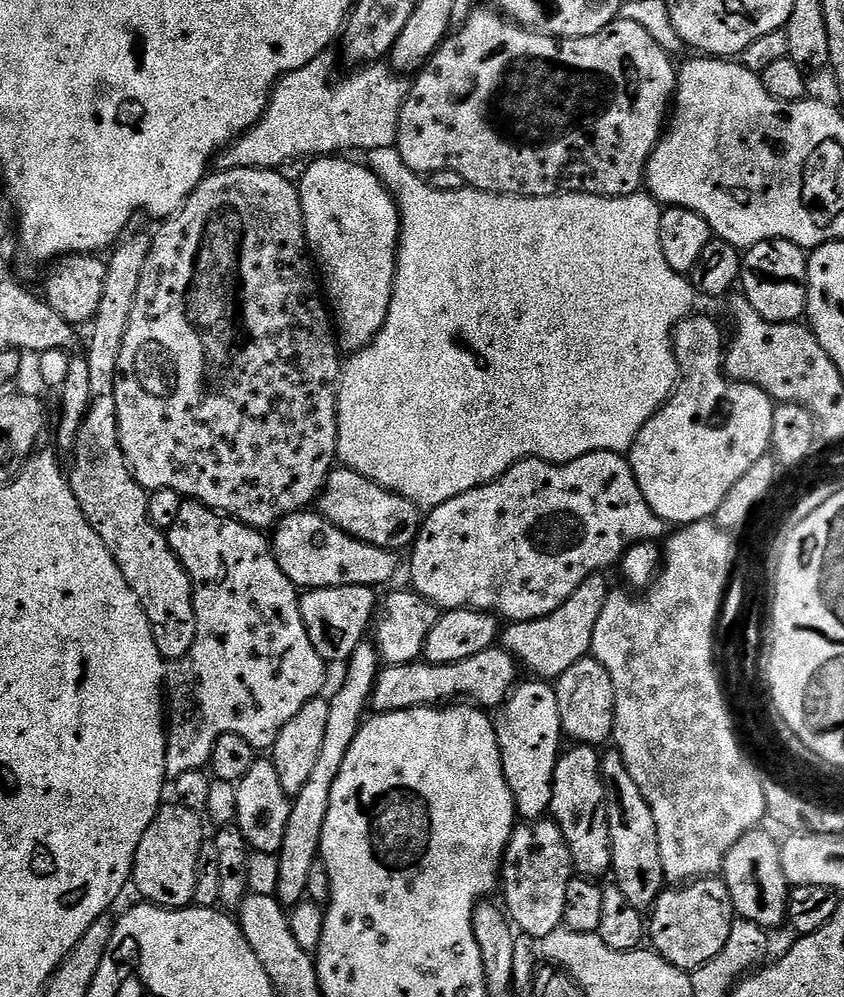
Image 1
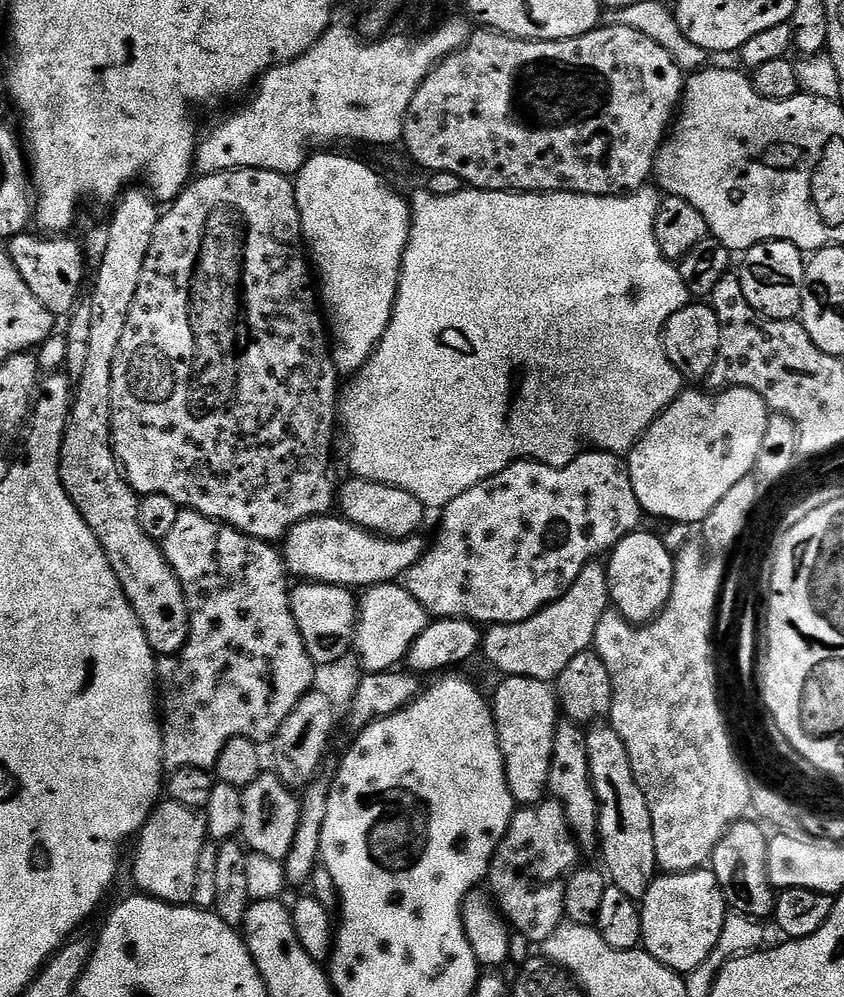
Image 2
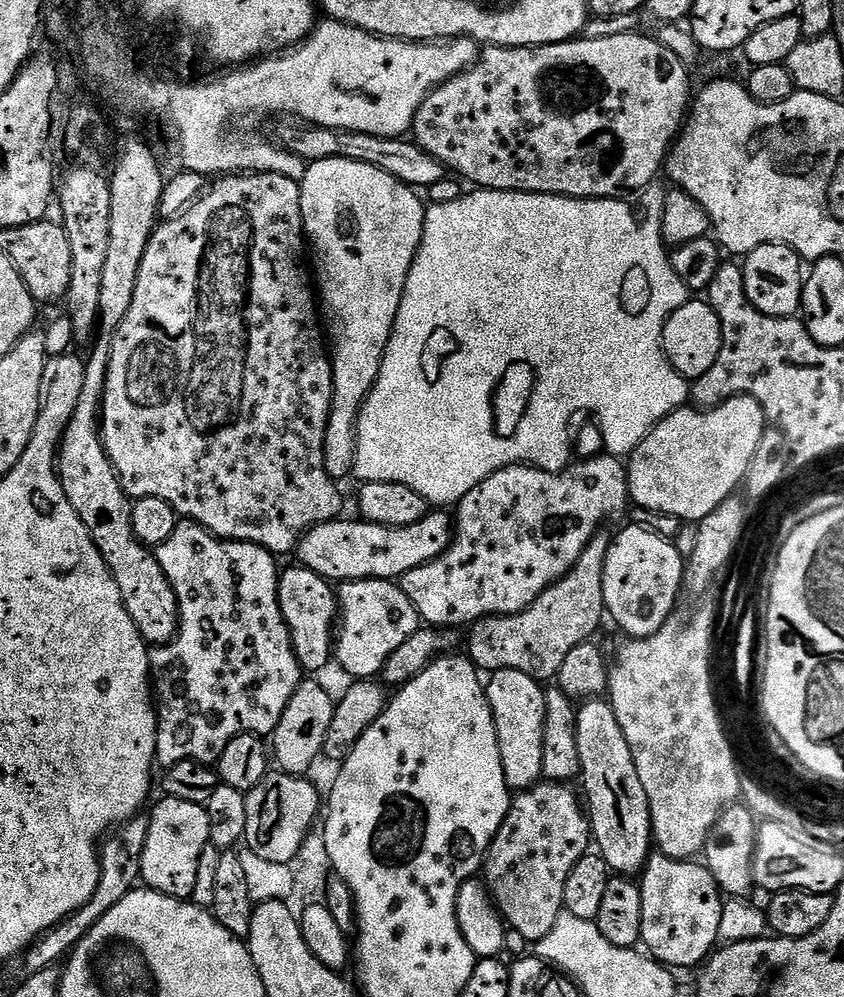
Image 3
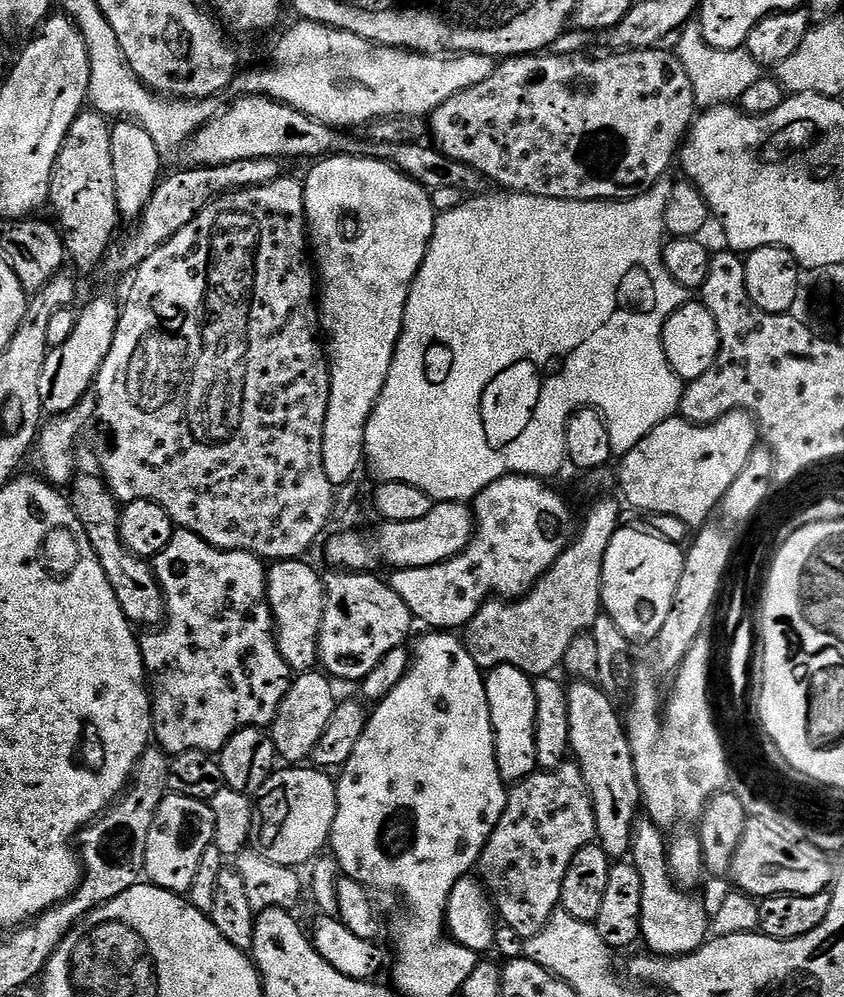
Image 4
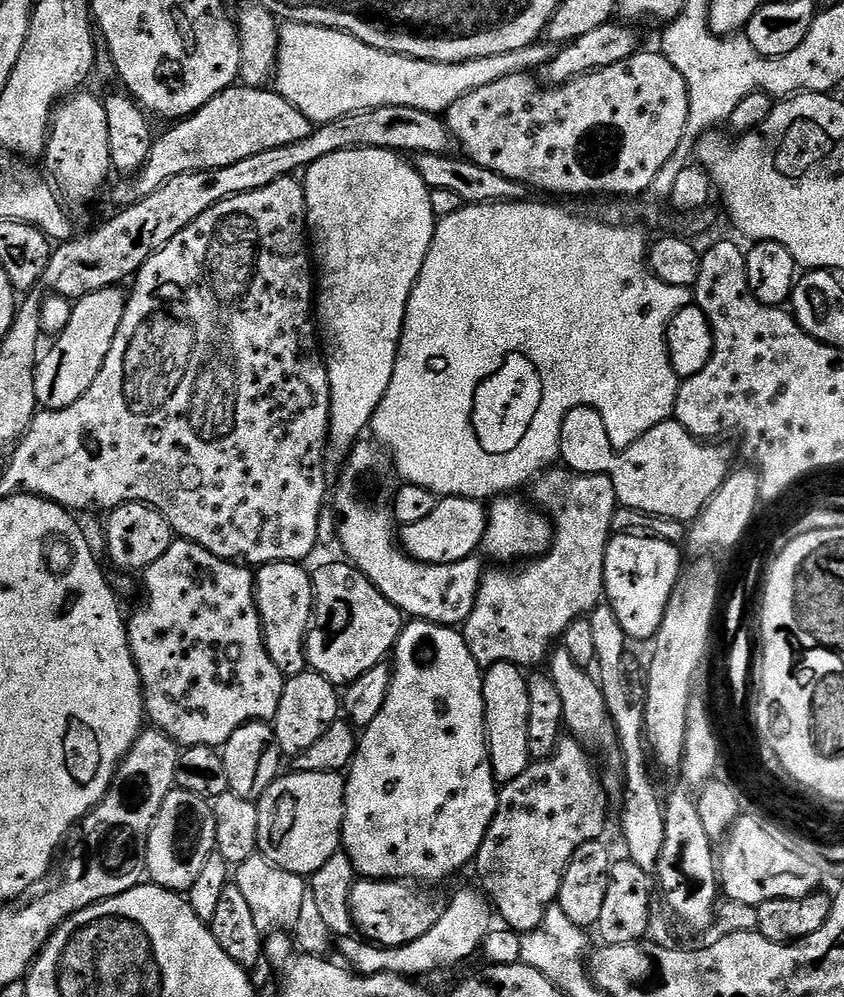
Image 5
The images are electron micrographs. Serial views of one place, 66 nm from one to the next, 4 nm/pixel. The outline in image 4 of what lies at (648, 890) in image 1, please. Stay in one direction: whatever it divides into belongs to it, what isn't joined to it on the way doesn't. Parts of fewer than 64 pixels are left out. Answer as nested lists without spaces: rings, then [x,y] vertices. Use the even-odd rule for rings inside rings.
[[[596,682],[567,685],[570,704],[570,752],[580,767],[594,806],[596,840],[609,858],[624,858],[632,850],[632,829],[642,808],[642,793],[634,770],[634,758],[625,721],[617,705]]]

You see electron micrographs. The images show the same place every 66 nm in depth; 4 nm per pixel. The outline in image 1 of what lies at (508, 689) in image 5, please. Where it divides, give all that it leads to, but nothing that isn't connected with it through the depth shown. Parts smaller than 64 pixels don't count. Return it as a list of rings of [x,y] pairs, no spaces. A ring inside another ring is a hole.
[[[536,678],[529,681],[529,684],[517,683],[494,716],[502,770],[516,803],[516,815],[524,822],[543,820],[549,815],[554,794],[554,766],[561,754],[560,740],[564,736],[555,687]]]

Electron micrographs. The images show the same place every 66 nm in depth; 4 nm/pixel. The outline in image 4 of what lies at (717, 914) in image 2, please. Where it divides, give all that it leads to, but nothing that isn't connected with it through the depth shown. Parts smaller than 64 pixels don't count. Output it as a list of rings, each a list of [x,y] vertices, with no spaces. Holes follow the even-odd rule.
[[[640,818],[632,829],[630,863],[642,878],[642,944],[658,956],[685,956],[702,947],[710,936],[710,912],[691,891],[679,888],[668,868],[666,840],[653,820]]]

